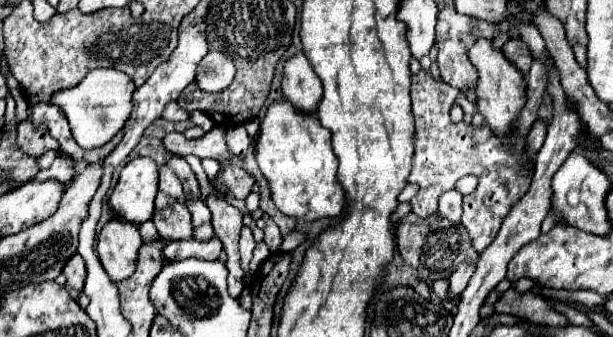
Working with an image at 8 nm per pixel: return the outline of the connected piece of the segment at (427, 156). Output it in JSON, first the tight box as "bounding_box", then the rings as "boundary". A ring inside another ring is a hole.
{"bounding_box":[409,60,547,252],"boundary":[[[535,60],[529,70],[527,80],[527,104],[521,110],[521,116],[515,125],[515,134],[509,142],[501,142],[493,136],[491,128],[483,124],[479,130],[473,130],[471,124],[453,124],[449,120],[449,108],[455,100],[455,88],[445,82],[435,82],[429,72],[421,70],[413,76],[411,84],[411,100],[413,100],[413,116],[415,116],[415,158],[409,174],[409,182],[419,184],[419,192],[411,198],[413,212],[421,218],[431,216],[437,210],[437,200],[443,192],[455,188],[457,178],[465,174],[473,174],[479,178],[479,186],[473,194],[465,196],[465,216],[461,216],[461,224],[467,228],[473,248],[483,252],[497,236],[503,218],[511,212],[511,208],[525,196],[529,190],[529,176],[521,170],[527,168],[525,145],[527,132],[537,118],[539,102],[545,94],[547,84],[547,68],[541,60]],[[457,140],[465,140],[463,146],[457,146]]]}

